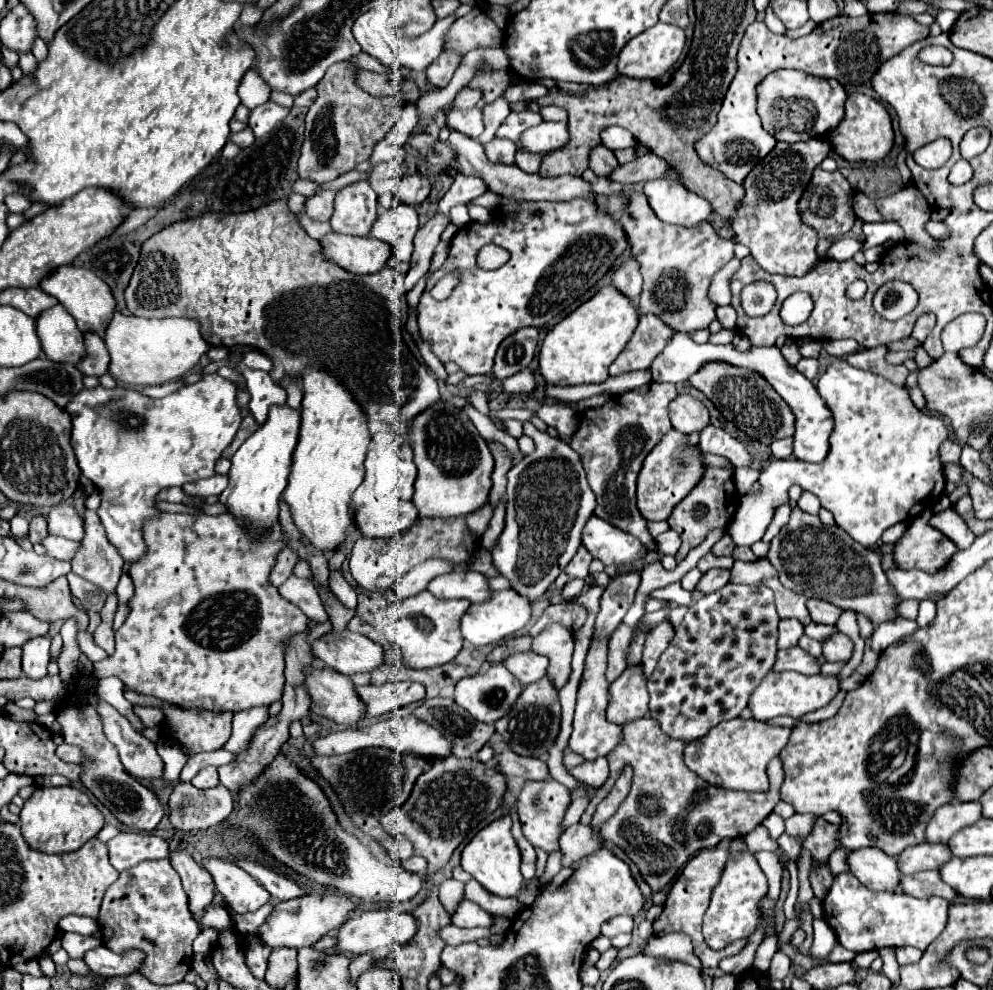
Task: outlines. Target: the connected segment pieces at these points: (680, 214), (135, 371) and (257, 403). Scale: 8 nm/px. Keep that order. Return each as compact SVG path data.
M656 178L644 184L644 194L662 222L694 228L702 222L710 222L714 206L700 194L688 190L676 178Z
M114 312L104 334L104 342L110 352L110 376L116 382L130 384L134 388L178 380L196 366L202 354L208 352L208 344L200 334L200 324L188 318L146 320Z
M242 370L244 378L246 378L246 386L250 392L250 402L248 408L254 416L254 420L258 422L258 426L262 426L268 420L268 410L272 406L284 406L286 404L286 390L276 384L268 372L262 370Z

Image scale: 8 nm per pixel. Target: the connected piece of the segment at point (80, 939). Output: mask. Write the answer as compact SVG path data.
M66 932L62 936L62 948L68 952L70 958L84 958L84 954L88 950L98 948L103 944L102 939L80 936L80 934L72 934L72 932Z

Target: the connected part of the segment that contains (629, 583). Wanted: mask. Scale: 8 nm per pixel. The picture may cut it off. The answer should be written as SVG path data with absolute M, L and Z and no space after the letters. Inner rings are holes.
M638 572L624 574L610 582L610 586L604 590L600 598L600 612L596 616L592 640L602 640L612 636L612 630L616 630L616 626L622 622L624 614L632 606L638 584L640 584Z

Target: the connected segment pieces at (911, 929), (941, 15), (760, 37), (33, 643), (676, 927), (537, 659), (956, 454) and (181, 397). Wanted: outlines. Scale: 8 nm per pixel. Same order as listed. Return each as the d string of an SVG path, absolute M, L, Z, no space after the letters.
M842 872L834 878L834 884L822 902L824 920L834 928L838 942L856 954L888 948L886 944L892 944L892 948L914 946L924 950L944 930L948 920L948 906L948 900L936 896L914 898L896 890L870 892L848 872Z
M942 10L938 13L935 21L938 22L944 33L948 33L950 32L958 17L959 14L952 10Z
M866 14L860 18L836 16L816 26L808 36L800 40L788 40L766 28L764 22L754 22L746 28L740 42L738 72L724 96L718 112L718 122L710 132L694 142L696 154L722 172L732 182L744 184L750 170L776 146L776 140L760 126L756 114L756 84L778 68L794 68L814 76L834 78L840 84L866 84L878 66L898 54L902 48L928 38L928 26L914 22L910 16L900 14Z
M38 636L26 642L22 646L22 672L28 678L44 678L48 674L48 662L50 662L50 638Z
M724 838L716 848L712 848L712 850L702 850L700 854L696 854L696 856L686 864L686 868L682 870L682 874L678 876L678 880L672 884L672 888L670 888L670 892L668 892L668 900L666 900L666 904L664 904L662 914L660 914L660 916L656 918L656 922L654 922L654 934L656 934L656 936L668 934L668 932L684 932L684 934L688 934L688 936L692 938L694 954L700 958L704 970L706 970L706 968L716 968L722 958L728 958L728 956L738 954L738 952L744 948L744 944L746 944L746 940L732 942L730 948L716 952L716 950L710 950L710 948L706 946L706 942L704 942L704 938L702 938L702 932L700 932L700 928L702 928L702 916L704 916L704 912L706 912L706 908L708 908L708 904L710 904L710 894L712 894L712 890L716 888L716 884L718 884L718 880L720 880L720 876L722 876L722 870L724 870L726 862L728 862L730 844L732 844L732 838Z
M516 652L510 654L508 658L502 660L502 664L512 670L512 674L522 682L536 682L542 676L546 676L546 668L548 668L548 658L534 654L534 652Z
M948 440L948 442L944 442L940 454L942 454L940 458L944 458L944 464L948 464L948 462L958 462L958 458L960 458L960 446L958 446L956 442Z
M206 374L196 384L182 386L174 394L160 400L146 398L136 390L126 390L122 386L114 390L106 390L102 386L94 390L84 388L80 394L76 394L76 398L72 398L72 402L68 402L66 412L72 416L70 444L78 466L82 474L96 484L102 496L98 516L106 528L108 540L118 548L122 558L130 562L136 562L146 550L142 540L142 522L158 514L158 510L152 508L154 496L162 488L210 478L218 456L232 442L242 420L236 404L236 386L218 374Z

